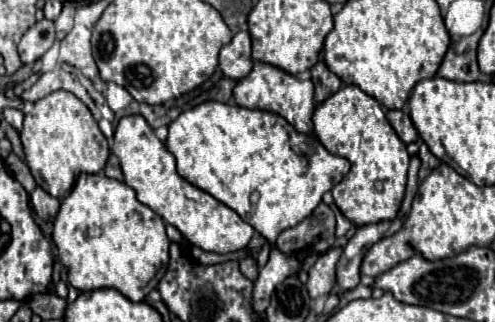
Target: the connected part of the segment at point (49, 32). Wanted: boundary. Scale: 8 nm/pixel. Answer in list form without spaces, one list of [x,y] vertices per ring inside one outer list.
[[[39,20],[31,26],[19,42],[19,56],[23,64],[33,64],[39,60],[55,42],[55,26],[51,20]]]

